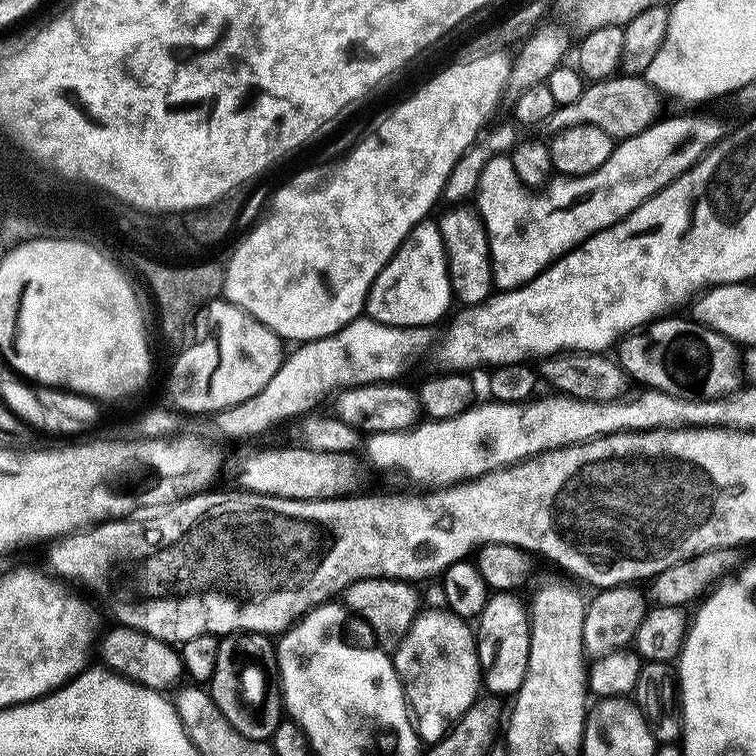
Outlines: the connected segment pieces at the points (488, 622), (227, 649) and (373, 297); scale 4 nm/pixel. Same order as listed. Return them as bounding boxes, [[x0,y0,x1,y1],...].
[[475,592,530,697],[210,634,282,741],[366,222,454,327]]

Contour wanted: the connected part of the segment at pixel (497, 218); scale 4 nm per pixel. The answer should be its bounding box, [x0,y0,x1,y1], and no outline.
[474,116,726,290]

